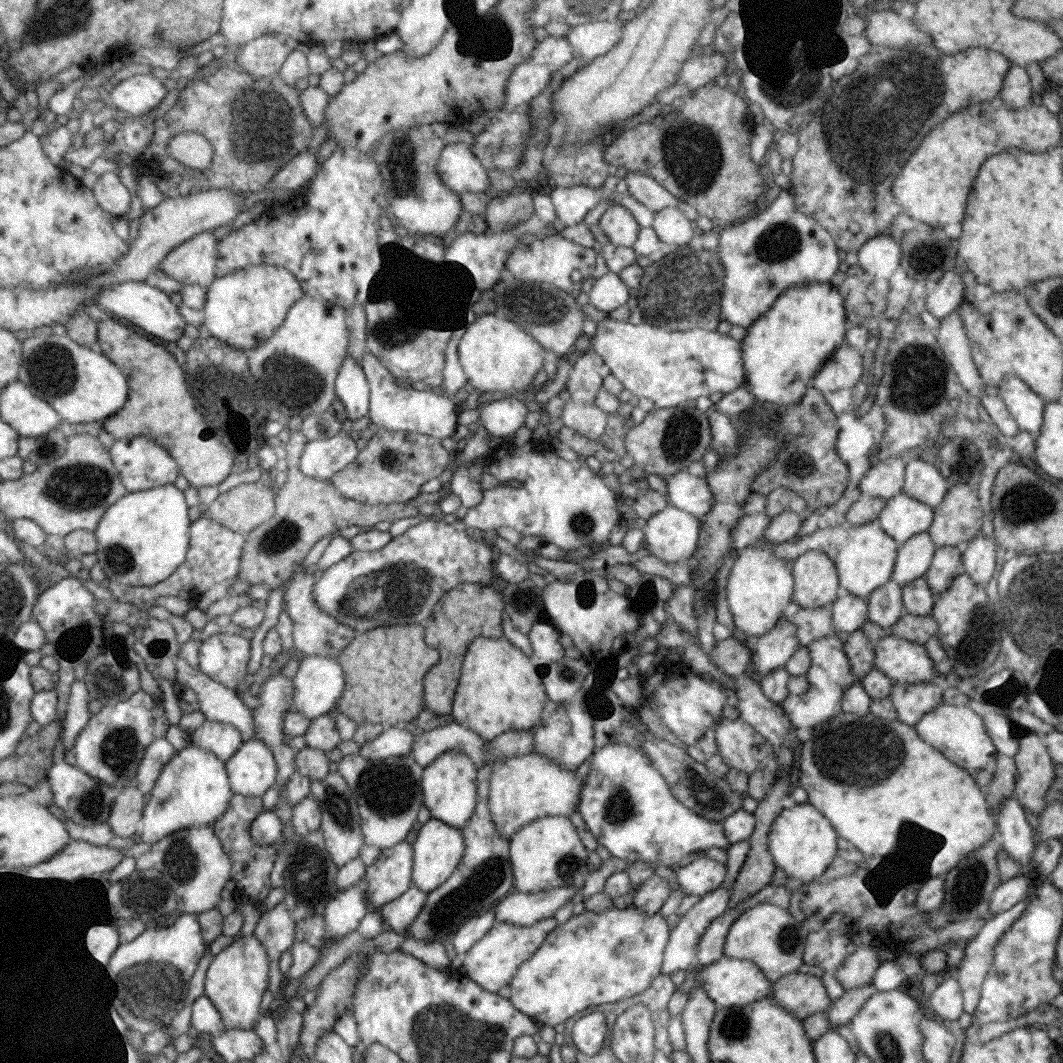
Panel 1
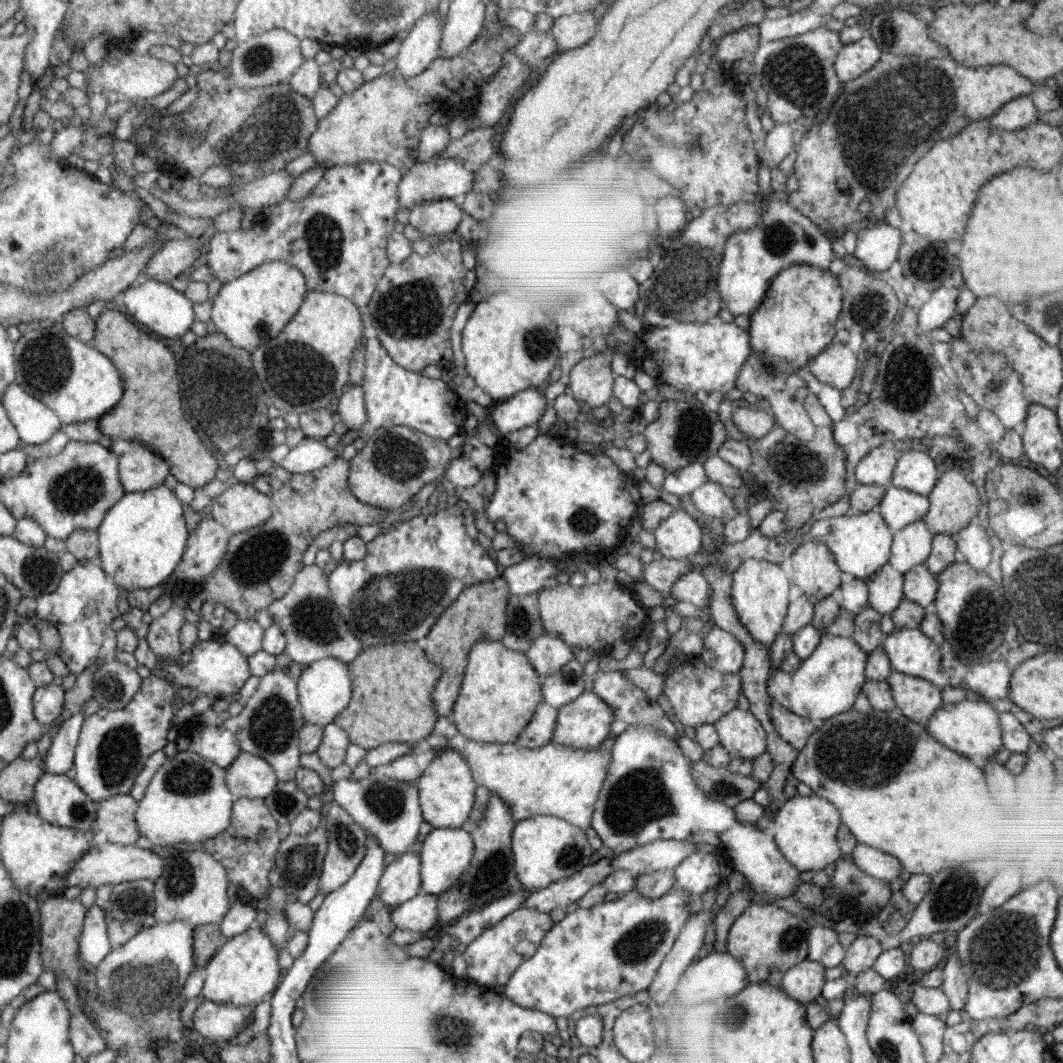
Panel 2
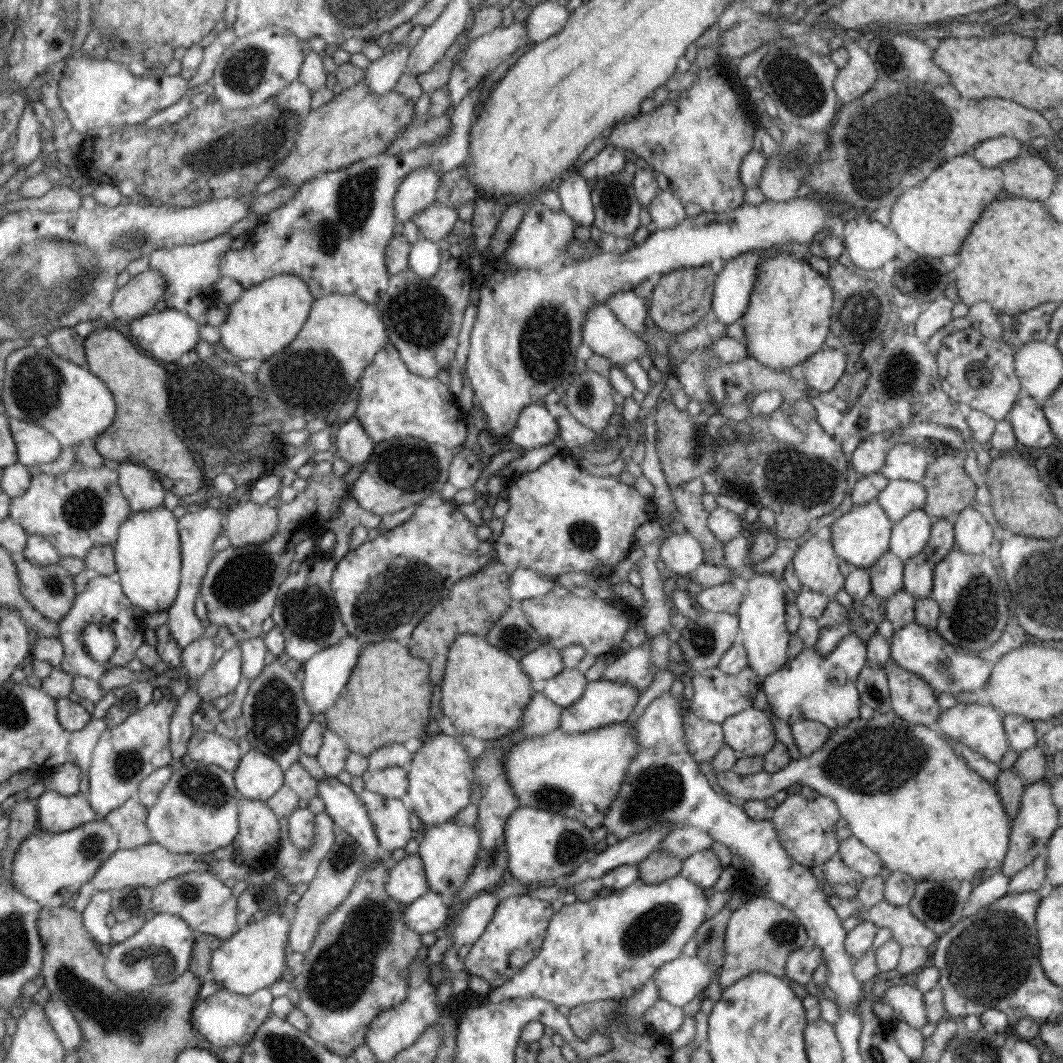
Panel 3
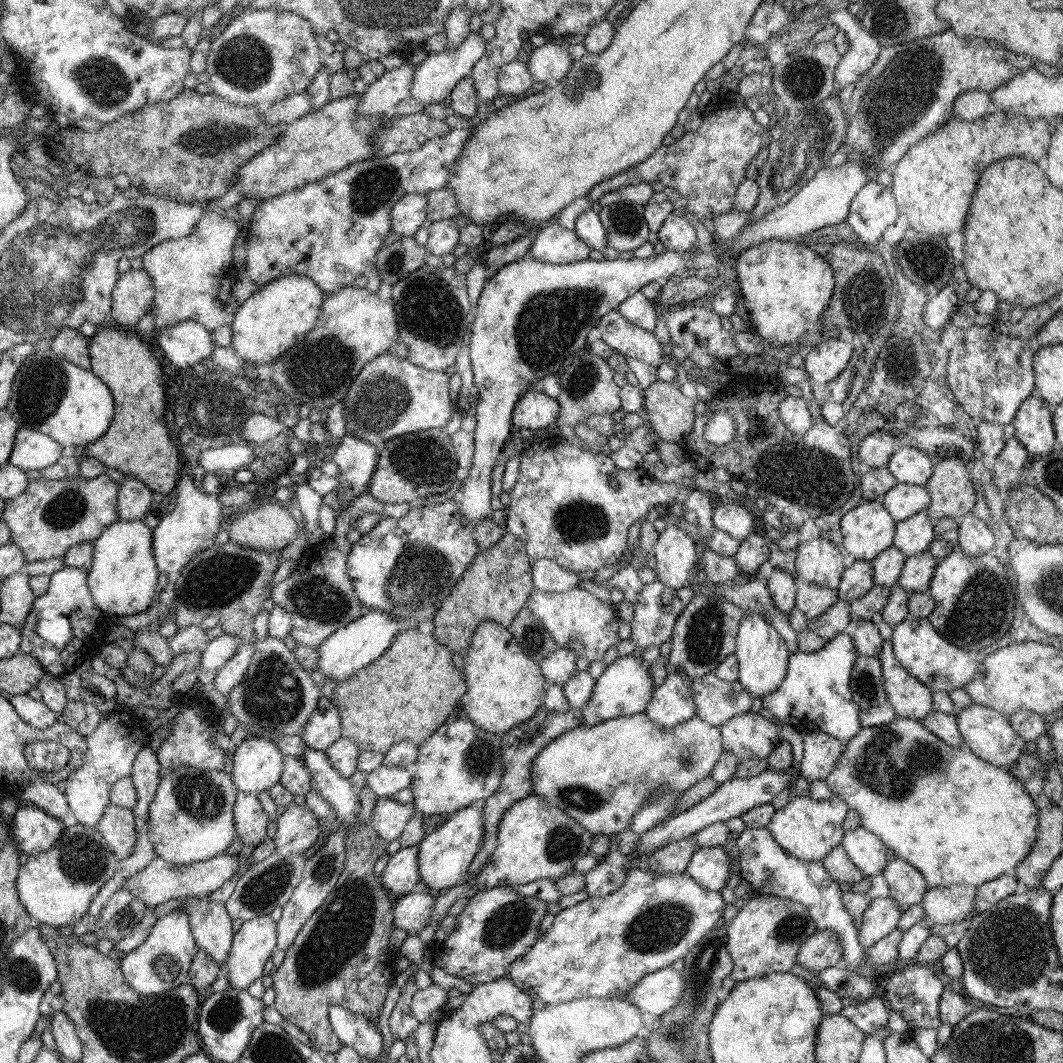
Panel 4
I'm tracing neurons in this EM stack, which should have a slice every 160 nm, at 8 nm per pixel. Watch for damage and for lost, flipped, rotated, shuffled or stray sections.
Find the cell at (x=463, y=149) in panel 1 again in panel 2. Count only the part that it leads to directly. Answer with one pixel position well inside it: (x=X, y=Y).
(x=425, y=182)

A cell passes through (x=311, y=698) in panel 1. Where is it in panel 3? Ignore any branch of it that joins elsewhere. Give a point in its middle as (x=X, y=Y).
(x=326, y=675)

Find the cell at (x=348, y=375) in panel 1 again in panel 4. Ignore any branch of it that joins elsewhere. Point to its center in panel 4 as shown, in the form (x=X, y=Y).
(x=358, y=461)

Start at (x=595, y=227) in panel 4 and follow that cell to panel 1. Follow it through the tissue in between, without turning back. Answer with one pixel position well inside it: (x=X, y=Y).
(x=572, y=204)

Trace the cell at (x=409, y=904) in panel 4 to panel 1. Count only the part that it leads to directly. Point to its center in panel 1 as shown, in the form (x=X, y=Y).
(x=406, y=912)

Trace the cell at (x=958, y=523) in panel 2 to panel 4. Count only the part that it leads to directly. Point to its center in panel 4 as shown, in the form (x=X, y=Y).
(x=953, y=497)

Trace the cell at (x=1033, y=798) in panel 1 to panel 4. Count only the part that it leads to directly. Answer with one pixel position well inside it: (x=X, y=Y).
(x=1051, y=825)

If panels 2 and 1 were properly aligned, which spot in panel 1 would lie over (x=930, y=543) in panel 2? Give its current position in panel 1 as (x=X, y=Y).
(x=933, y=548)

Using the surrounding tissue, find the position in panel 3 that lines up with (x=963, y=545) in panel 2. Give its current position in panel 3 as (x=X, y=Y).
(x=960, y=539)

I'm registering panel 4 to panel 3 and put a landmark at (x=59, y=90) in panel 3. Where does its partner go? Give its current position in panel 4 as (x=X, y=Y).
(x=45, y=69)

